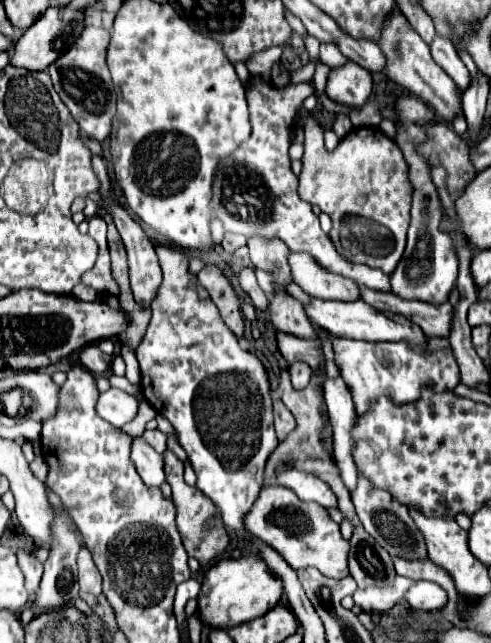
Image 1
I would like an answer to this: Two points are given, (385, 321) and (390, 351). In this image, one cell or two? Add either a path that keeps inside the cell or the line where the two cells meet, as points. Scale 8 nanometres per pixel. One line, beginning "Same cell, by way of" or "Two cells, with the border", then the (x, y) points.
Two cells, with the border (334, 337), (360, 341), (369, 341), (374, 343), (409, 341), (409, 344), (412, 345), (414, 349), (422, 350), (426, 348), (426, 335)

